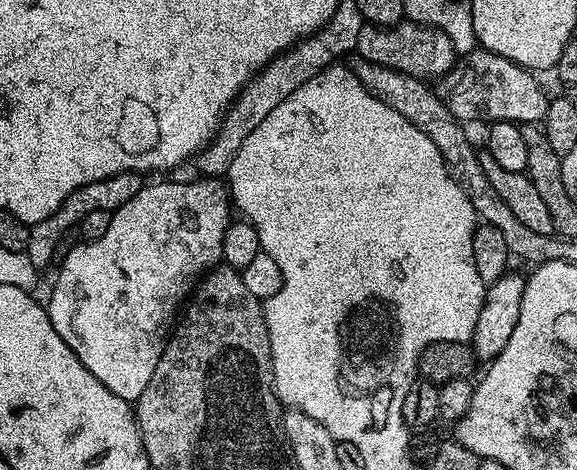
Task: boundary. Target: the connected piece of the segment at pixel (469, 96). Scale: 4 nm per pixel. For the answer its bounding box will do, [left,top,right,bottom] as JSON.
[440,48,550,124]

